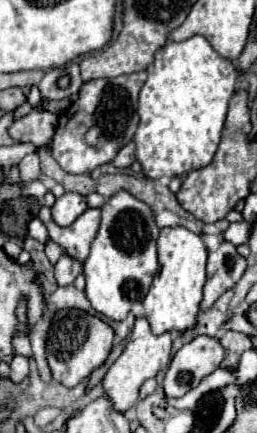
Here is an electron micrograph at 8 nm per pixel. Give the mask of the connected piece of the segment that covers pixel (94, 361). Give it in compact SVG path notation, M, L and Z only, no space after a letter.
M61 309L55 313L47 337L47 361L53 379L65 387L75 387L91 375L93 369L103 365L113 345L113 329L95 315L79 309Z

